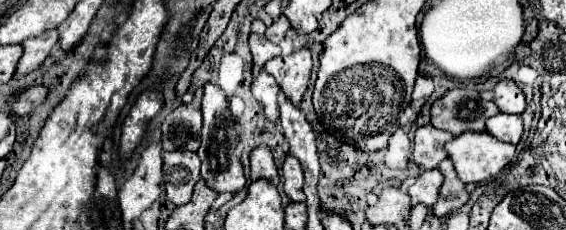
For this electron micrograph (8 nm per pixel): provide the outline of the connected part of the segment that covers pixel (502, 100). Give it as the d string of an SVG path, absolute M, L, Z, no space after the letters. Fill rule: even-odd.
M502 79L494 87L494 103L502 113L522 113L526 109L526 99L522 89L512 79Z

